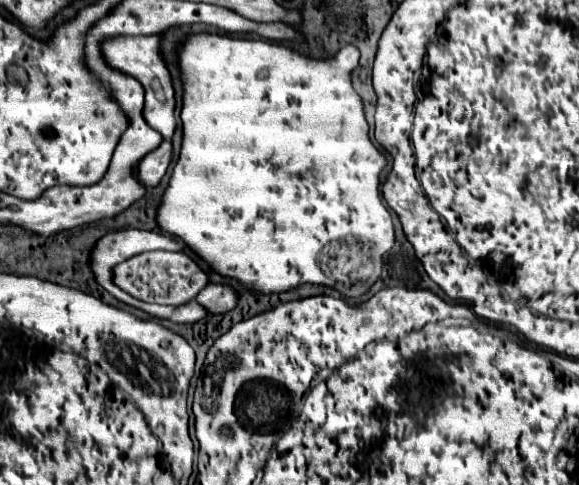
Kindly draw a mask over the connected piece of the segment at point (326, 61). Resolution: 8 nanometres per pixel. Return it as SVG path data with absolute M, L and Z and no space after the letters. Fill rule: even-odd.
M187 34L177 48L177 68L183 88L183 146L173 168L171 180L163 192L161 204L157 208L157 226L181 238L199 258L203 258L209 268L225 278L237 280L253 294L281 294L299 288L301 284L319 284L335 288L347 300L361 298L379 280L383 270L383 254L387 254L395 244L395 230L391 214L379 198L379 176L387 166L387 158L369 140L369 124L363 112L361 96L353 90L351 72L359 64L359 50L355 46L341 48L333 58L311 58L299 54L283 44L251 40L251 38L231 38L221 34Z

